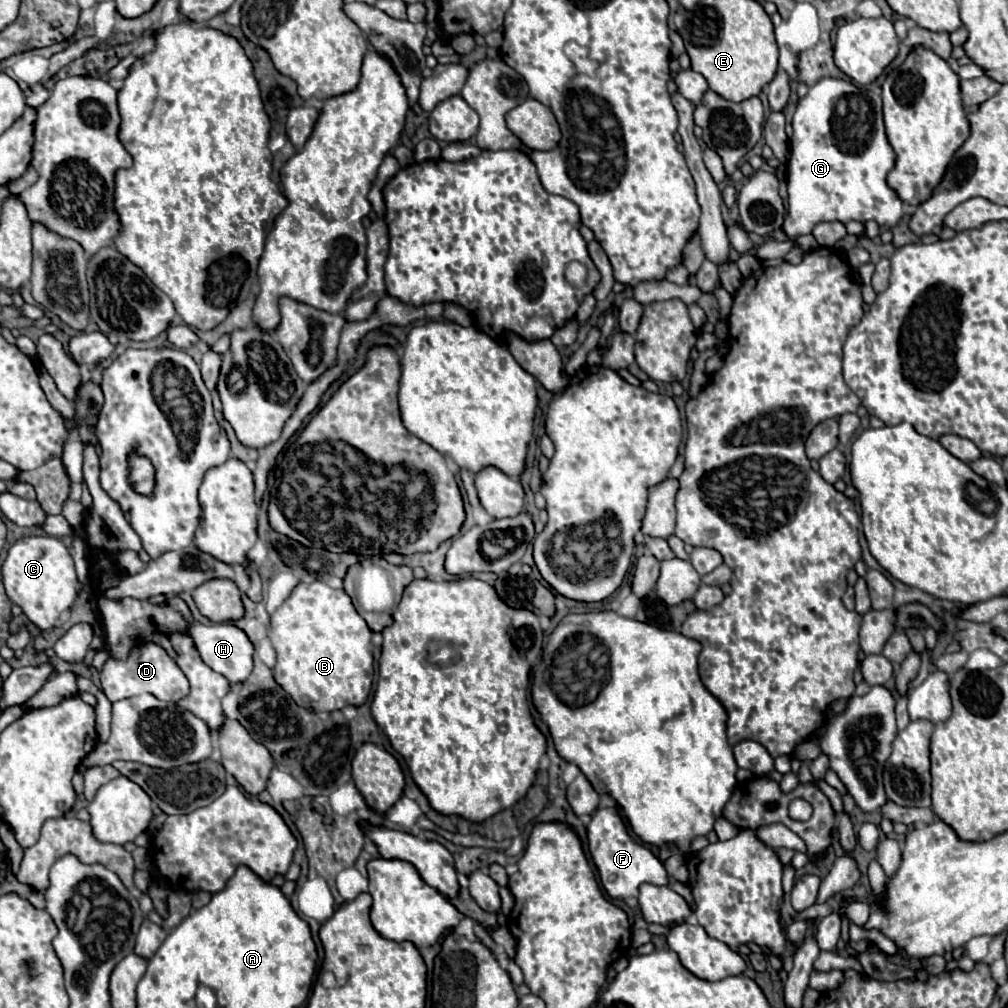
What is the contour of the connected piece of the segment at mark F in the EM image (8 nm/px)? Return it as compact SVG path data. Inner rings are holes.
M609 807L609 809L597 809L593 813L591 823L587 825L587 839L589 839L589 853L599 869L601 885L613 899L629 899L639 895L641 883L651 885L667 885L667 871L659 857L643 843L637 843L623 819L621 819L621 807Z

